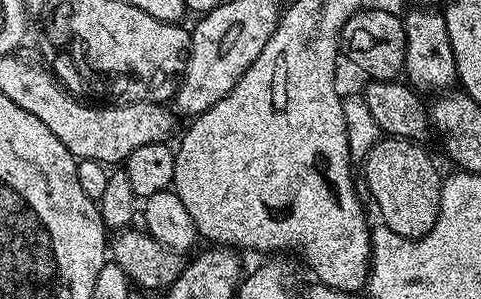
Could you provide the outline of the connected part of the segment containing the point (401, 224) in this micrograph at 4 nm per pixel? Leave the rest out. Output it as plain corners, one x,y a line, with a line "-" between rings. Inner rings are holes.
383,138
363,161
365,184
377,203
380,223
395,234
416,238
425,236
435,226
441,205
442,173
437,173
433,160
420,143
400,138

